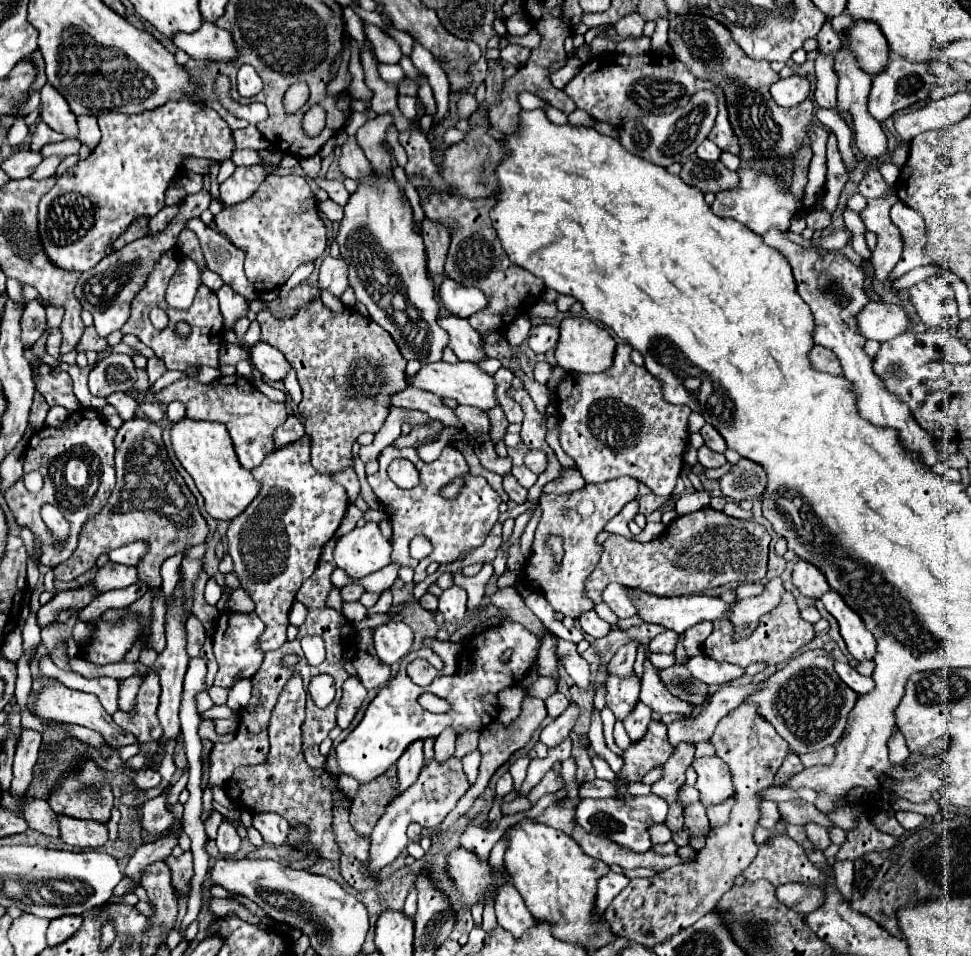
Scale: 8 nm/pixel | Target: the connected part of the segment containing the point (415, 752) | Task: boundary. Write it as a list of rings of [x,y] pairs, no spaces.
[[[420,741],[412,743],[412,747],[408,747],[408,751],[404,751],[404,755],[398,759],[398,763],[396,763],[396,767],[398,767],[398,793],[408,789],[418,779],[418,773],[424,763],[424,747],[422,745],[424,743],[420,743]]]

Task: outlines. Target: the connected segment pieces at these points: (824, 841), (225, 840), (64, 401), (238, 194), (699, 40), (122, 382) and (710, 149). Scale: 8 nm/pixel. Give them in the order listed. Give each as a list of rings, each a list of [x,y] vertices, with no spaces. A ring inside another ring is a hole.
[[[806,823],[804,825],[804,829],[806,829],[806,835],[808,835],[808,839],[812,841],[812,845],[816,847],[816,849],[826,849],[828,845],[830,845],[830,837],[828,837],[828,831],[824,829],[824,827],[820,827],[818,823]]]
[[[224,817],[222,819],[222,825],[220,825],[218,837],[216,837],[216,845],[218,845],[222,857],[234,855],[240,849],[240,835],[236,833],[234,821],[230,817]]]
[[[46,363],[40,365],[40,379],[36,383],[38,391],[46,397],[48,405],[60,405],[68,413],[74,413],[80,409],[80,401],[76,399],[72,391],[72,377],[66,371],[60,371],[60,375],[50,375],[50,367]]]
[[[260,165],[252,167],[236,167],[234,175],[230,175],[224,183],[220,183],[220,199],[224,205],[234,205],[252,195],[260,187],[268,173]]]
[[[676,15],[670,19],[668,43],[674,49],[674,57],[680,59],[698,79],[710,79],[710,83],[722,87],[728,103],[728,117],[740,141],[740,159],[776,157],[796,163],[800,147],[812,145],[812,101],[806,101],[804,107],[794,109],[780,107],[770,95],[770,85],[778,81],[780,75],[770,67],[770,63],[752,61],[734,43],[730,31],[724,29],[722,23],[704,15]]]
[[[108,355],[90,371],[88,387],[92,395],[108,397],[114,391],[128,391],[136,383],[136,367],[130,355]]]
[[[704,139],[704,141],[698,145],[696,153],[698,153],[700,159],[706,159],[706,161],[718,161],[718,157],[720,157],[722,151],[720,151],[720,147],[716,147],[716,143],[712,143],[710,139]]]

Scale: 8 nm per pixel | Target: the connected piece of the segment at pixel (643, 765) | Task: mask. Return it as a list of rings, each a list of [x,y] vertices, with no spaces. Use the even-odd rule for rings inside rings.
[[[652,721],[644,737],[636,743],[630,743],[630,747],[624,749],[624,769],[622,773],[618,773],[618,777],[626,781],[642,781],[642,777],[652,767],[666,763],[672,751],[674,747],[668,743],[666,725],[662,721]]]

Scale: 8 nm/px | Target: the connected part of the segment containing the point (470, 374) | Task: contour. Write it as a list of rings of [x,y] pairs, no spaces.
[[[446,361],[428,363],[428,365],[422,365],[416,375],[408,375],[406,383],[414,385],[418,389],[424,389],[424,391],[432,391],[438,397],[452,397],[460,405],[472,405],[472,407],[480,407],[480,409],[488,409],[488,407],[498,405],[498,401],[494,397],[494,381],[492,381],[492,377],[488,373],[480,371],[472,363],[462,363],[462,361],[458,361],[454,365],[446,363]]]

